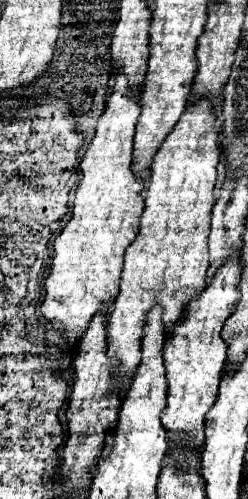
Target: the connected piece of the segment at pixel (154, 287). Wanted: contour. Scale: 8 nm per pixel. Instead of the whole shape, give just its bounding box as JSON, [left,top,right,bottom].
[107,96,223,390]

